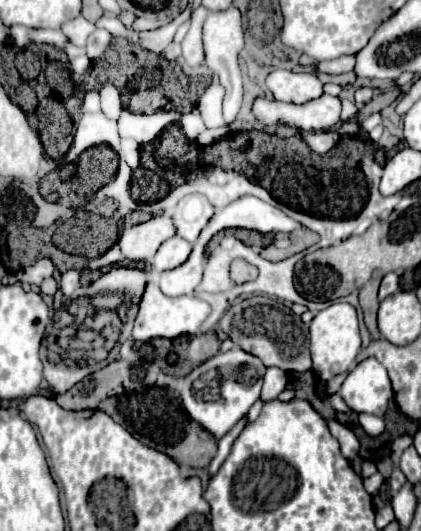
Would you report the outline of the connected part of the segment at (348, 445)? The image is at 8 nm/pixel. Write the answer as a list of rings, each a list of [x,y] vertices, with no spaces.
[[[329,421],[327,427],[329,427],[331,435],[339,441],[341,453],[343,453],[347,459],[353,459],[353,457],[359,453],[359,441],[357,441],[355,433],[353,433],[349,427],[341,425],[339,421]]]

